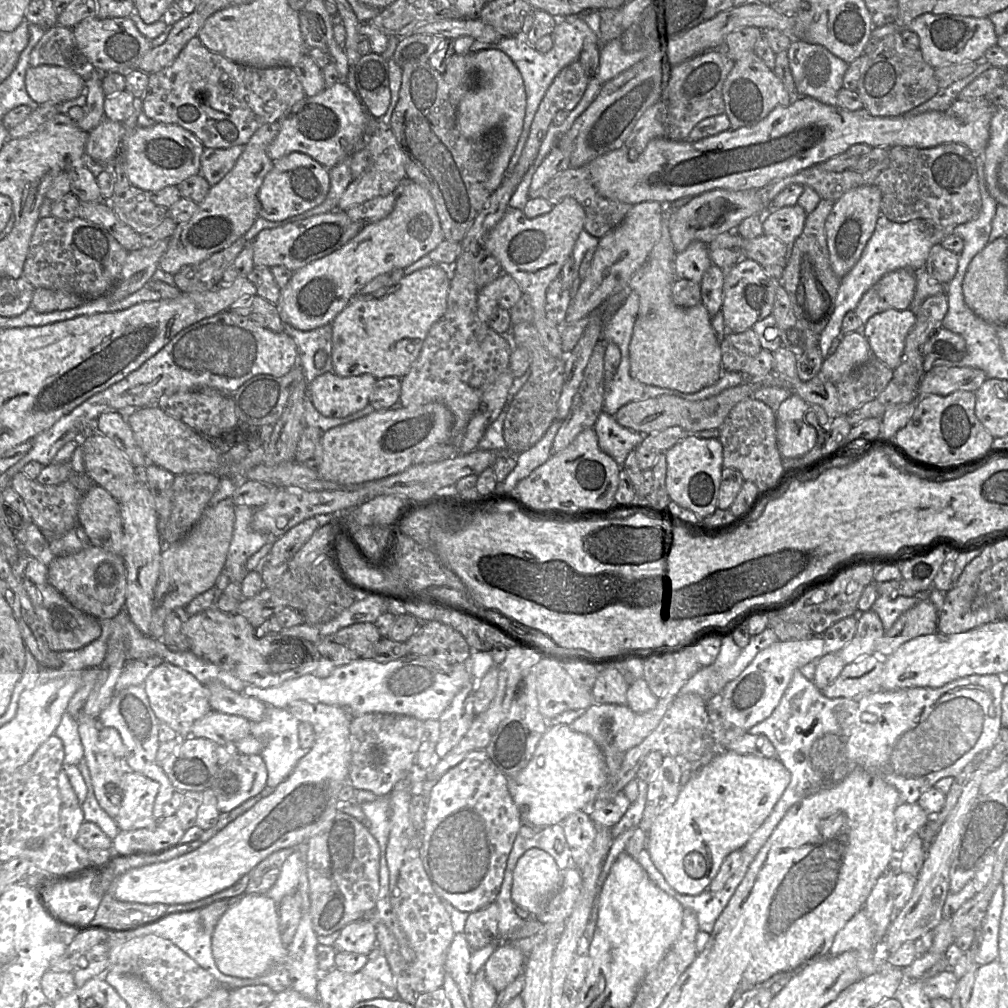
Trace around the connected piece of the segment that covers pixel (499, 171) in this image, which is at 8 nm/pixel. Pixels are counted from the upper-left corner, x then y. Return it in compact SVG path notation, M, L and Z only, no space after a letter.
M496 49L481 50L473 55L474 84L461 98L457 109L457 126L467 139L477 141L499 128L503 141L489 167L486 188L494 192L506 175L513 150L523 128L526 93L522 76L513 61Z

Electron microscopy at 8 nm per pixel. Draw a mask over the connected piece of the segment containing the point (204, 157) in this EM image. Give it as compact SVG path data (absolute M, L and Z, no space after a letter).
M244 146L228 149L204 148L200 158L199 175L204 177L212 187L216 185L234 167L244 151Z

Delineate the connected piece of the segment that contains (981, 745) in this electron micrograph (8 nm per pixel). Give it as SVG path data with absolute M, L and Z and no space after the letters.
M797 669L773 713L748 730L752 735L765 735L771 741L776 749L777 758L789 770L791 781L770 815L741 848L742 863L724 888L716 892L708 888L699 895L684 895L667 883L662 873L655 867L646 848L634 859L646 871L652 882L676 899L684 909L692 910L696 914L699 931L711 934L717 919L743 881L753 860L793 805L836 786L855 768L875 774L896 788L902 802L917 803L919 797L934 787L938 780L945 777L957 777L977 755L984 757L993 748L1001 731L1003 689L1002 676L970 675L949 682L940 688L879 690L853 698L828 698L821 693L813 681L806 679L800 669Z

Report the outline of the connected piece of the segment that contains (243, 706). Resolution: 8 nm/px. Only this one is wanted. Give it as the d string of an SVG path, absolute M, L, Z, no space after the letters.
M221 683L207 685L210 695L211 709L224 713L241 716L250 722L259 722L263 719L266 704L244 695L242 692L233 691Z

